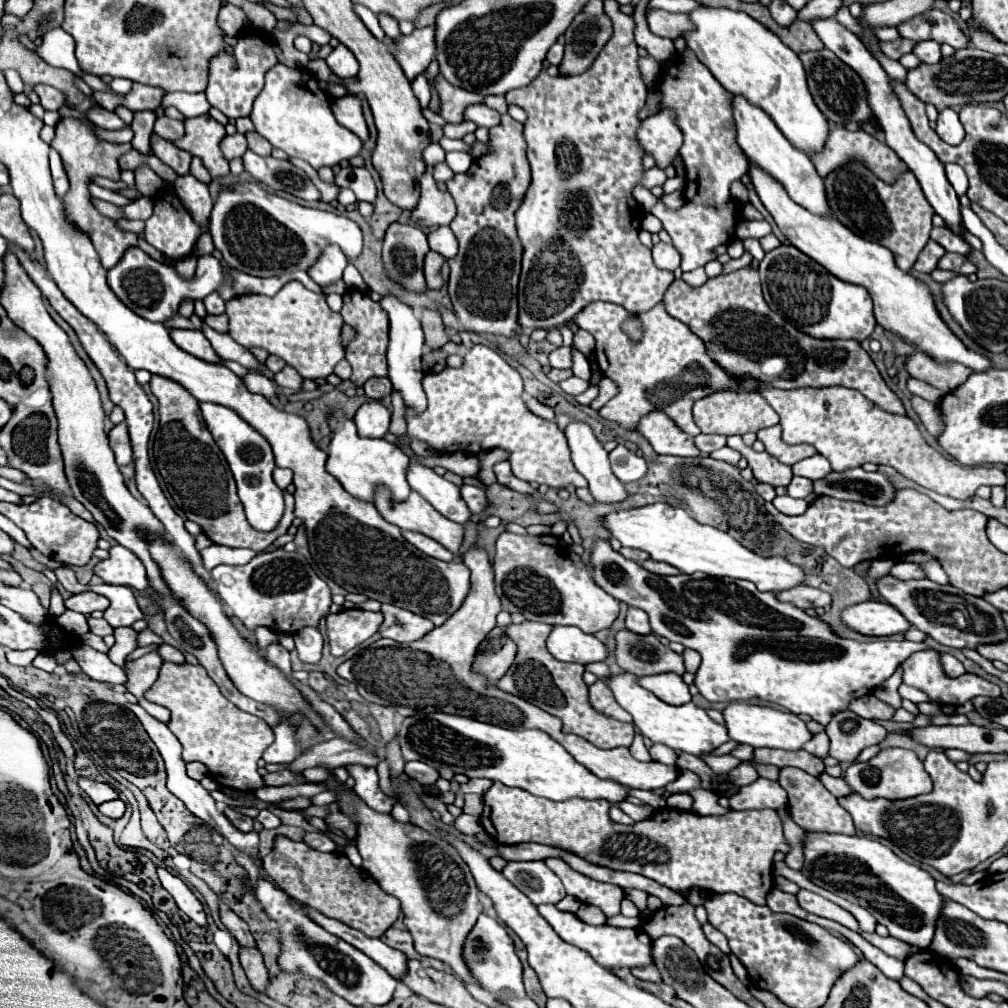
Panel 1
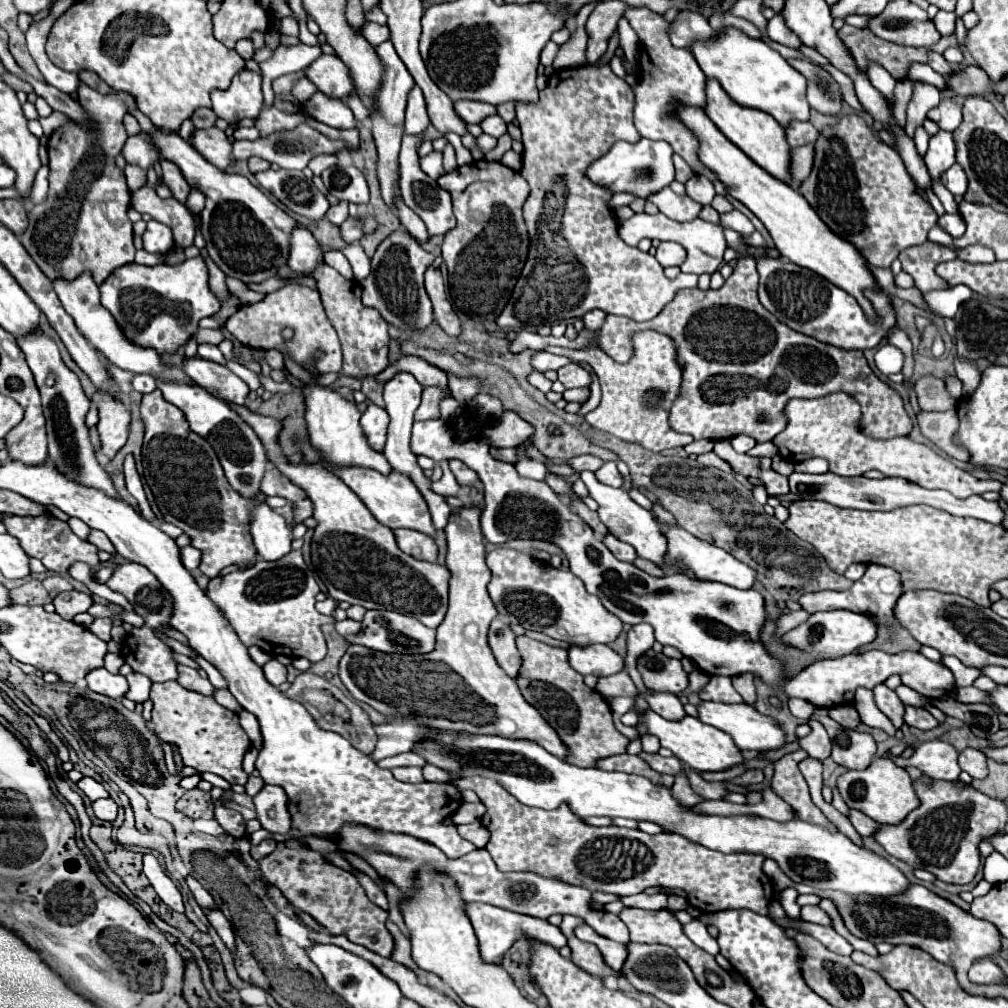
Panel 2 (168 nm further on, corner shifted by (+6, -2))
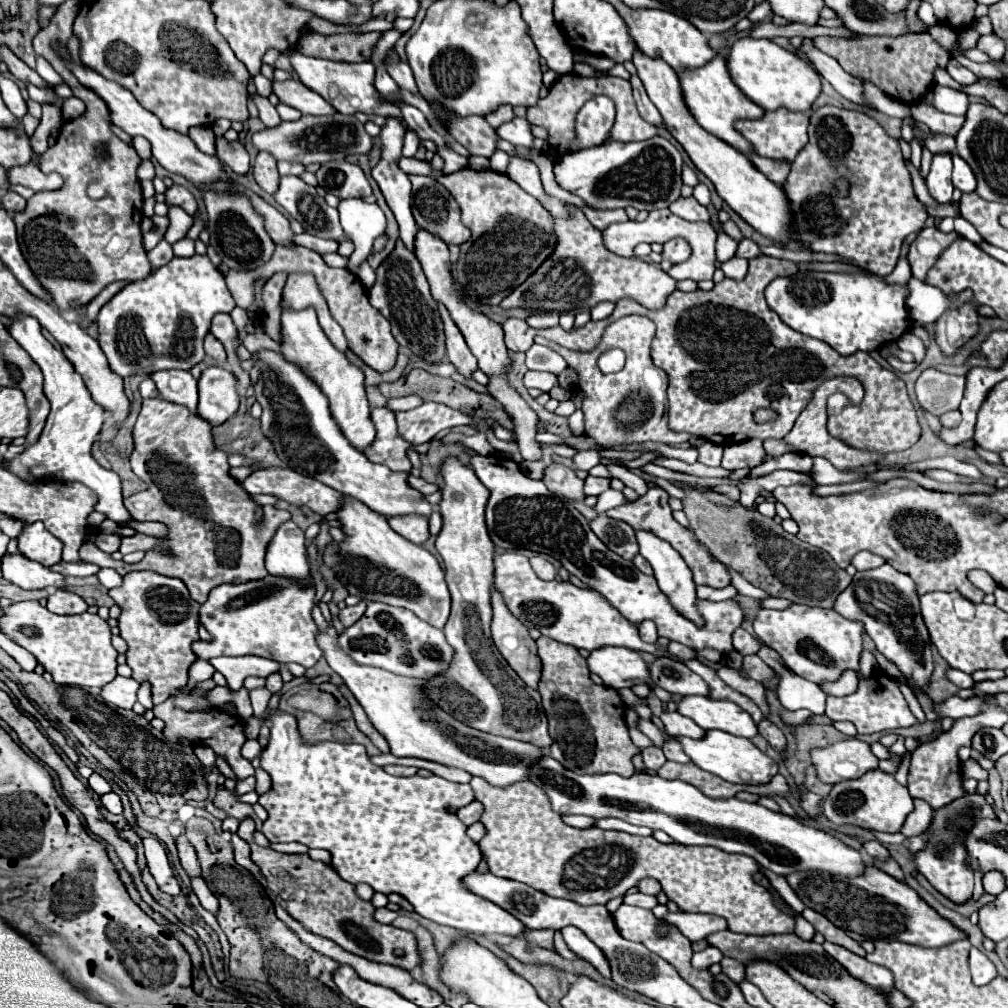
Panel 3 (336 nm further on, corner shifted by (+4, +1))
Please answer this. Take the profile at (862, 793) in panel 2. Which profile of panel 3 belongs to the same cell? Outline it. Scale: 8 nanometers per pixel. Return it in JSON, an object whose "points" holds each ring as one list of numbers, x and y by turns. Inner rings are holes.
{"points":[[879,768,869,770,861,778,843,780,833,786,831,794,825,798,825,816,833,824,855,824,861,828,899,832,907,814,913,810,913,798,905,786,901,786,893,774]]}

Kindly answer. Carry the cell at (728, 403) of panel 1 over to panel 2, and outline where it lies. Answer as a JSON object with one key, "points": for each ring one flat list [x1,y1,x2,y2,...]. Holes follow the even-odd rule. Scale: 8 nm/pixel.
{"points":[[741,257,721,289,681,289,651,321,637,323,629,317,607,315,599,331,581,331,573,341,553,335,541,337,519,329,517,337,509,343,509,349,511,353,521,353,525,349,537,351,547,345,567,349,597,345,615,361,626,363,633,355,633,333,641,329,667,333,677,345,677,363,683,369,681,393,671,407,669,423,677,433,687,433,695,439,717,441,747,433,757,443,773,441,773,437,787,425,787,401,793,397,815,399,831,391,845,391,859,401,862,407,859,429,867,437,889,439,911,433,913,425,901,395,871,371,863,351,835,349,833,345,819,343,813,337,789,329,757,301,757,283,759,275,755,259],[761,413,765,413,769,421,759,423,757,417]]}

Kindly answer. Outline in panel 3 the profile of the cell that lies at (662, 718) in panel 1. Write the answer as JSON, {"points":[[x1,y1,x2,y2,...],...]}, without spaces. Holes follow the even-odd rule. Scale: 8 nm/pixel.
{"points":[[707,730,705,736,699,740,685,738,685,736,677,736,675,740,683,746,685,754,693,760,693,764,697,764,701,770,707,770,719,778,725,778,727,782,763,784,763,782,769,782,769,778,777,774,777,764,767,754,763,754,757,746,753,746,751,740,747,738,731,736,721,730]]}

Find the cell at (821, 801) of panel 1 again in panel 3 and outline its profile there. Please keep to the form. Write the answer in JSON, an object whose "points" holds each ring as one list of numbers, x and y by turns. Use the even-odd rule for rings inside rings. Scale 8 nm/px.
{"points":[[765,718,759,722,759,734,761,734,777,752,783,752,783,750,787,748,787,740,785,740,783,732,781,732,773,722,769,722,769,720,765,720]]}

